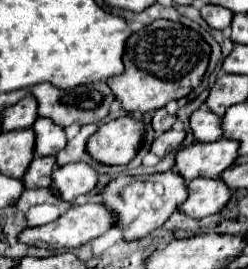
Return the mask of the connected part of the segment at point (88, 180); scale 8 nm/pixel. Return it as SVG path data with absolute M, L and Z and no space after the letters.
M68 163L52 175L52 189L64 201L74 201L78 195L90 193L98 183L98 171L88 163Z

